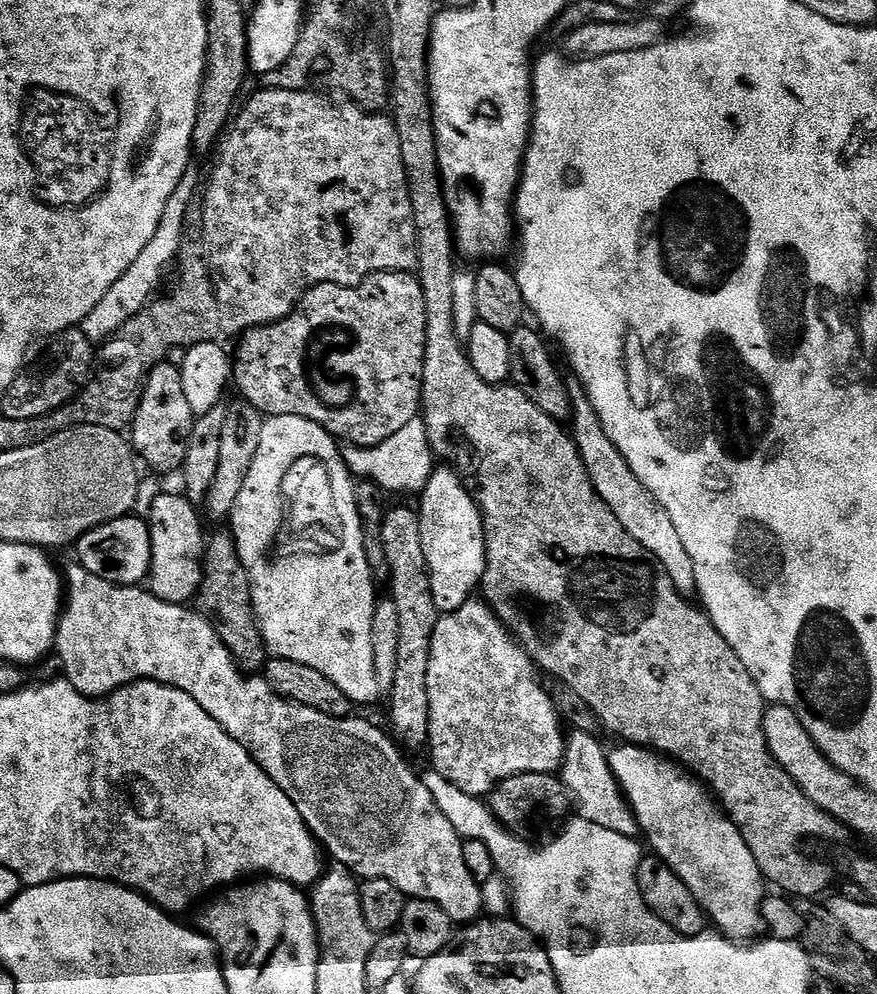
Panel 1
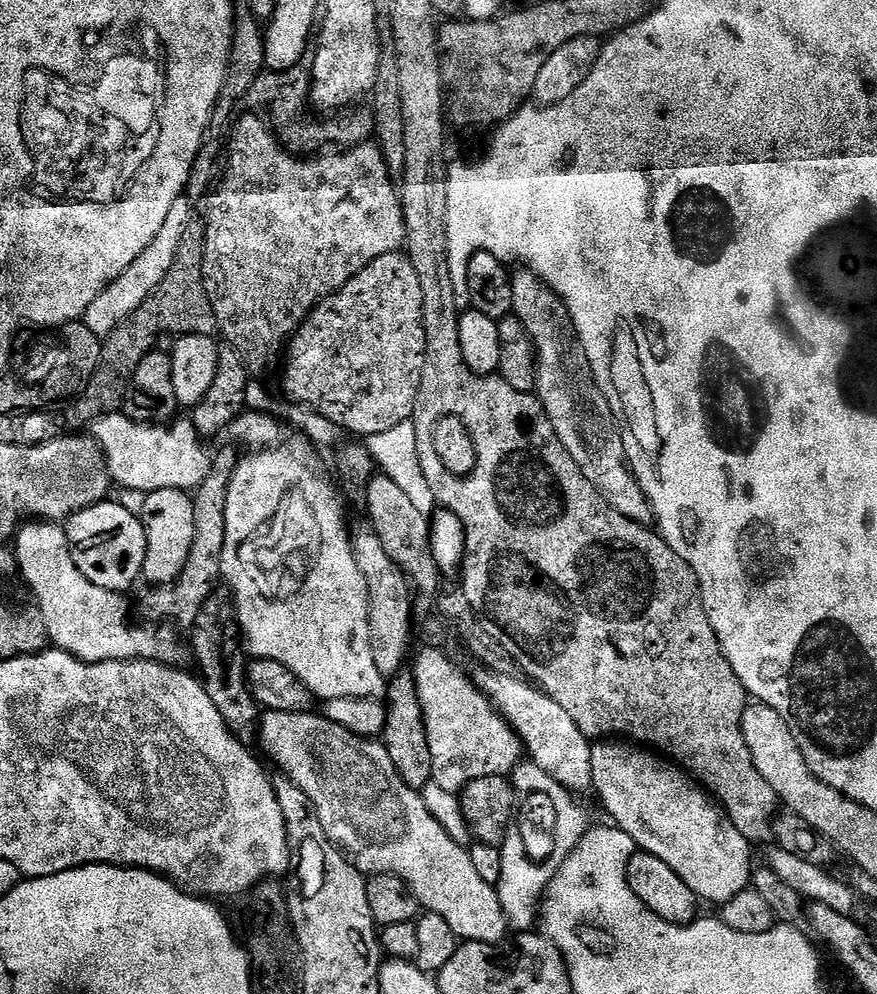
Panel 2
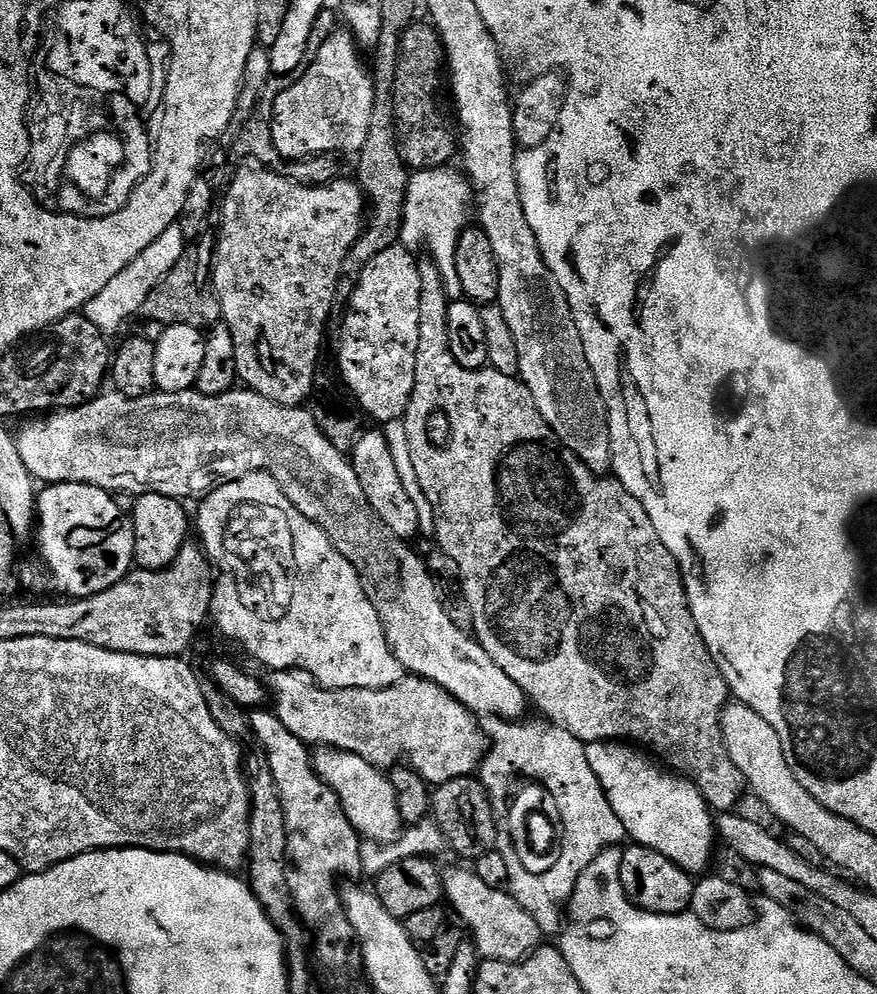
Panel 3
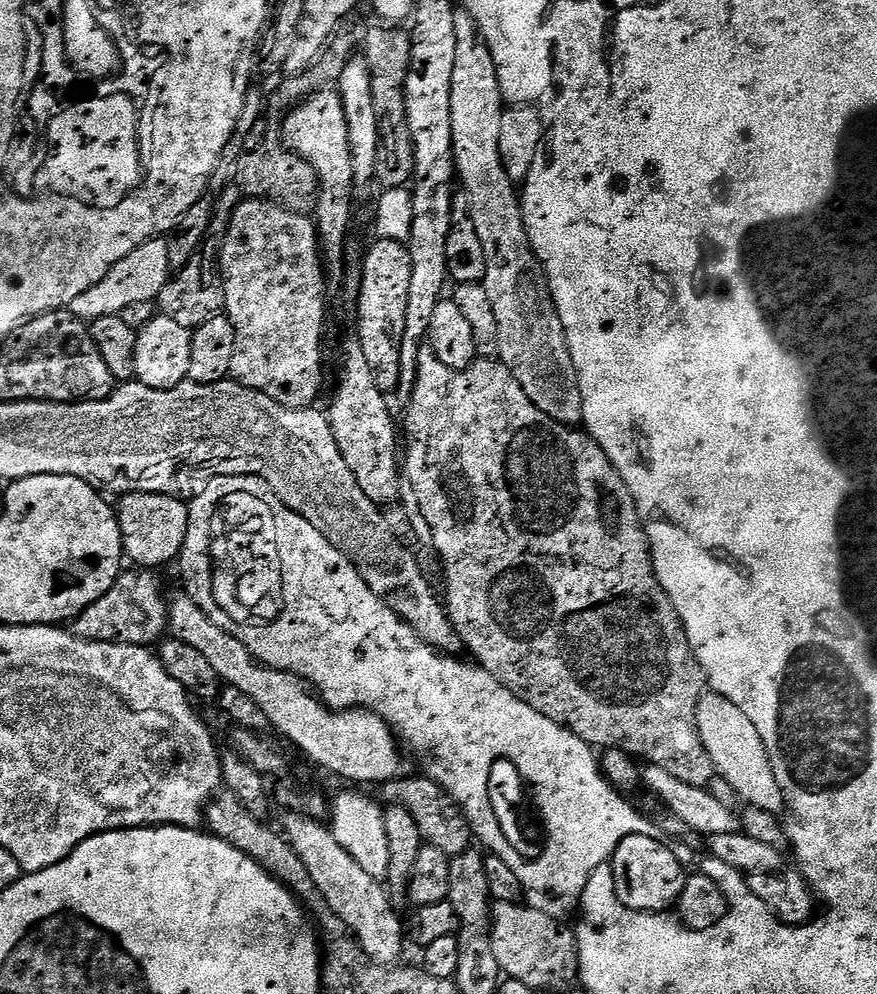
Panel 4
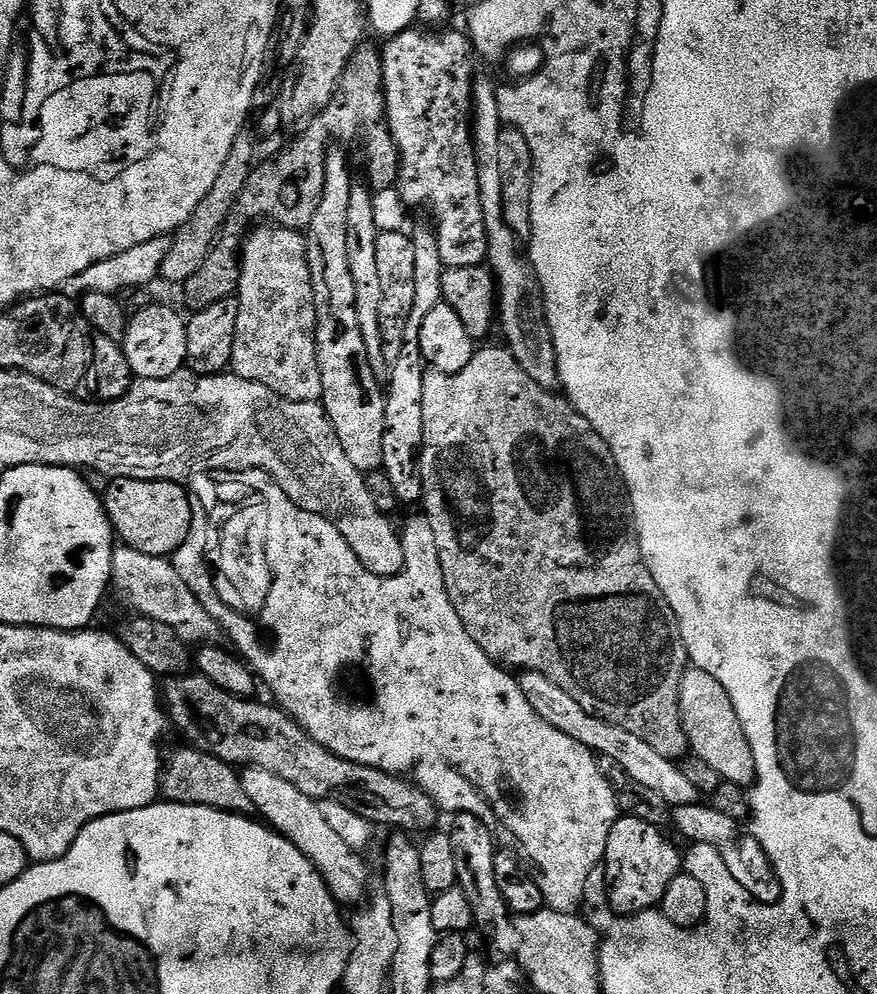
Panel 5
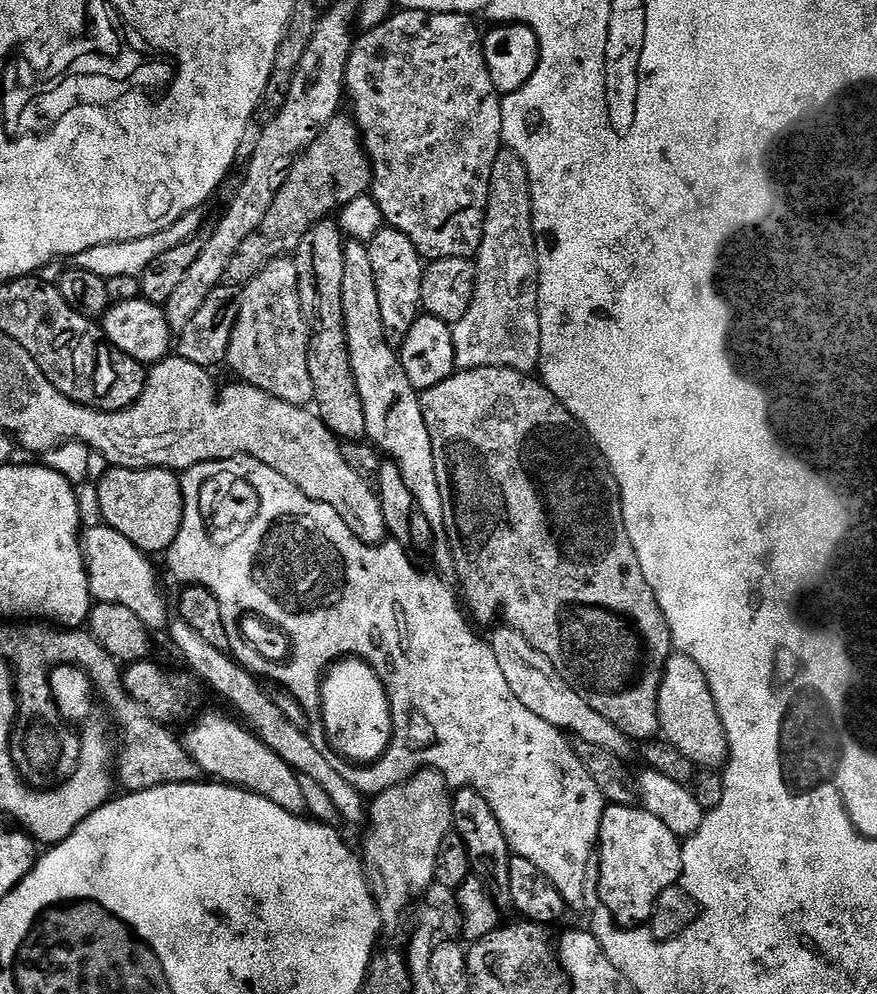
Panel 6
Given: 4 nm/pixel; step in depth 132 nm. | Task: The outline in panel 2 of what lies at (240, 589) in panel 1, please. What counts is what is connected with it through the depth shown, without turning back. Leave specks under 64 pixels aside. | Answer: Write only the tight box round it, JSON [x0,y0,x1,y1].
[190,595,262,745]

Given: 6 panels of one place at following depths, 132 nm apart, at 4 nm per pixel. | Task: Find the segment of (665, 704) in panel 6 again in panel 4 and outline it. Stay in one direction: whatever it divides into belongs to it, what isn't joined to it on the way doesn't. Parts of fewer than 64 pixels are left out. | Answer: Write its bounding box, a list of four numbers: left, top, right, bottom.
[696,690,786,813]

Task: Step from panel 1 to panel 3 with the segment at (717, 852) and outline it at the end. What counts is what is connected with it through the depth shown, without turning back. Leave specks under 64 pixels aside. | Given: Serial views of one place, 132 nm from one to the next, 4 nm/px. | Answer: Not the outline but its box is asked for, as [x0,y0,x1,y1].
[586,740,718,874]

